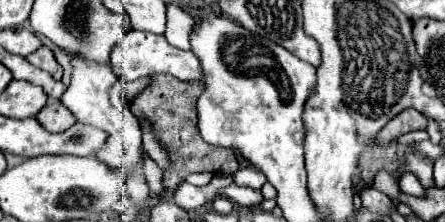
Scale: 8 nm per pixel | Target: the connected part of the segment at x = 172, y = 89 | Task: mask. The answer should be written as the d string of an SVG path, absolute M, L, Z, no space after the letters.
M168 74L152 75L152 83L130 104L130 110L139 119L149 119L153 132L161 138L173 160L173 176L183 182L189 172L211 172L211 174L235 174L239 170L237 154L231 148L217 148L205 144L197 132L197 98L203 92L203 82L183 81Z

